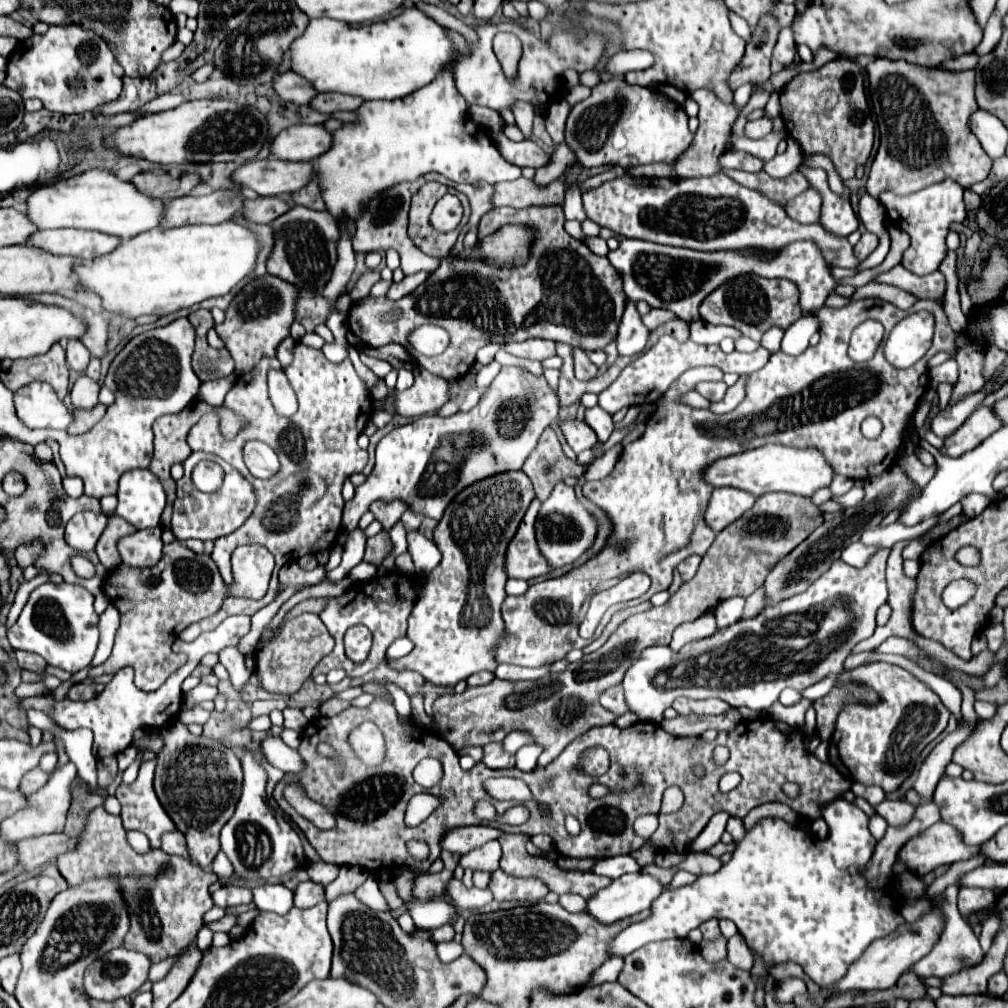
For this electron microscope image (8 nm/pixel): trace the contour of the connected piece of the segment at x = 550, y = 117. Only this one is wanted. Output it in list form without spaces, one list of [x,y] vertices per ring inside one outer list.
[[[560,98],[550,105],[545,115],[545,127],[555,145],[565,139],[564,131],[571,107],[564,98]]]

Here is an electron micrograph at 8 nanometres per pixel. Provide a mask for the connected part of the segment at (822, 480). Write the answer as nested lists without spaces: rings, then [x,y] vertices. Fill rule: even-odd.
[[[764,445],[760,449],[736,453],[732,457],[722,457],[718,461],[712,461],[702,475],[710,487],[736,487],[756,497],[772,491],[810,497],[816,489],[828,487],[834,479],[834,473],[830,465],[824,461],[824,457],[820,457],[820,451],[796,449],[786,445]]]

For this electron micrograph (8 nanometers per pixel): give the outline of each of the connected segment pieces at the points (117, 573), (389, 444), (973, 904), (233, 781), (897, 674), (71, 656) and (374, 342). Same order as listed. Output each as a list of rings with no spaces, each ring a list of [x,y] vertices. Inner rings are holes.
[[[180,541],[164,545],[162,553],[162,559],[154,567],[138,569],[122,563],[108,571],[102,591],[120,611],[120,629],[112,655],[90,669],[92,679],[112,675],[122,667],[134,667],[136,685],[144,691],[156,691],[178,665],[187,661],[185,654],[176,654],[170,649],[176,631],[180,633],[188,625],[218,613],[230,595],[230,585],[222,581],[210,555],[196,555]]]
[[[502,367],[474,409],[452,417],[420,417],[380,439],[372,473],[366,483],[356,487],[354,497],[344,505],[342,527],[346,531],[356,529],[368,505],[378,499],[400,499],[412,511],[440,521],[448,501],[452,501],[464,485],[490,477],[492,473],[522,469],[540,433],[556,421],[558,397],[546,379],[522,373],[516,367]]]
[[[960,887],[958,893],[958,911],[964,919],[972,913],[988,909],[994,903],[994,893],[990,889],[974,889],[974,887]]]
[[[174,721],[168,729],[162,729],[162,737],[164,747],[156,755],[154,791],[174,825],[184,833],[190,861],[206,869],[212,865],[216,853],[220,851],[218,833],[224,827],[224,823],[232,817],[240,799],[240,759],[234,747],[228,747],[204,735],[196,737],[180,721]]]
[[[876,661],[856,667],[854,671],[844,673],[838,685],[846,681],[868,683],[878,691],[880,701],[870,707],[852,703],[840,711],[836,731],[830,739],[830,763],[850,781],[878,785],[886,793],[892,793],[910,777],[922,749],[946,729],[950,711],[934,691],[906,669],[892,663]]]
[[[44,583],[30,593],[16,625],[8,631],[14,650],[32,651],[46,659],[48,665],[76,673],[86,667],[98,645],[98,615],[94,613],[94,595],[78,585]]]
[[[426,183],[416,193],[416,197],[412,197],[408,227],[410,239],[424,253],[442,257],[440,267],[428,277],[424,285],[420,285],[420,289],[412,291],[408,297],[390,301],[388,297],[368,295],[354,303],[348,311],[348,327],[356,337],[360,333],[360,339],[370,347],[400,343],[410,351],[420,367],[446,381],[464,377],[474,365],[476,351],[492,341],[510,343],[540,337],[564,341],[586,351],[598,351],[616,339],[626,305],[626,293],[622,289],[620,275],[616,269],[612,269],[606,257],[594,255],[582,241],[570,237],[564,231],[562,207],[498,207],[486,213],[480,221],[480,239],[488,233],[494,233],[504,223],[524,223],[538,229],[530,261],[524,267],[492,269],[484,265],[484,261],[446,257],[454,245],[452,237],[430,227],[430,213],[440,199],[440,193],[446,193],[446,189],[450,187]],[[426,323],[440,325],[450,335],[450,345],[438,357],[424,357],[422,353],[416,353],[408,341],[410,333]]]

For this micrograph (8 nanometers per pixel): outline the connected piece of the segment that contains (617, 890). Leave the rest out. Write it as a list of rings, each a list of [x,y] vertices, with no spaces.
[[[626,873],[616,877],[608,887],[600,889],[586,901],[586,911],[602,925],[612,925],[620,919],[650,909],[662,887],[646,873]]]

